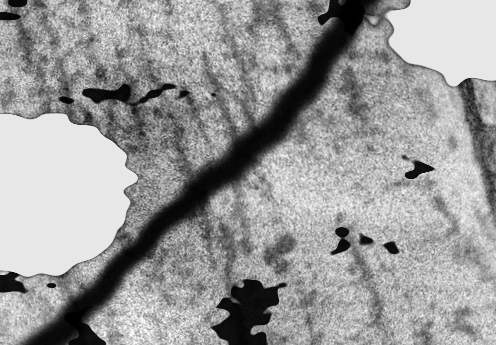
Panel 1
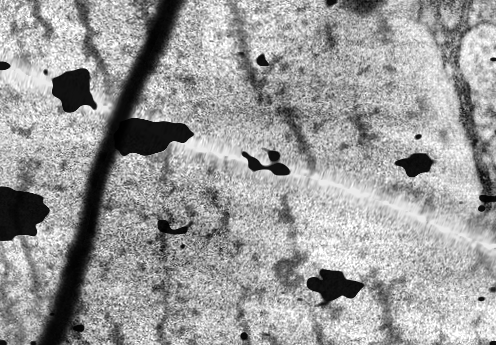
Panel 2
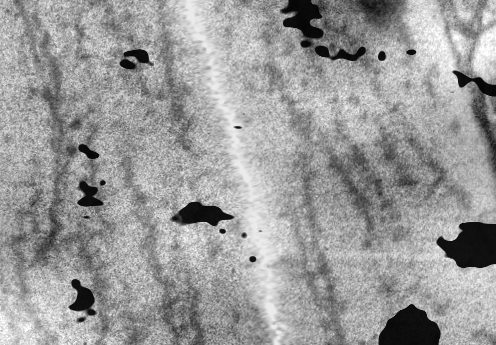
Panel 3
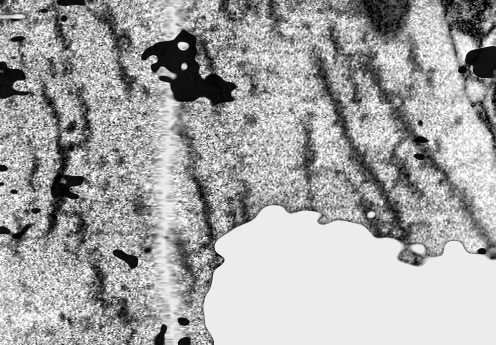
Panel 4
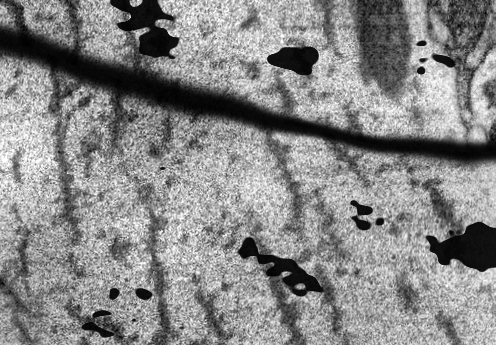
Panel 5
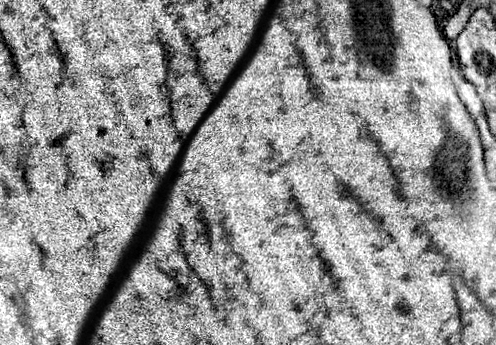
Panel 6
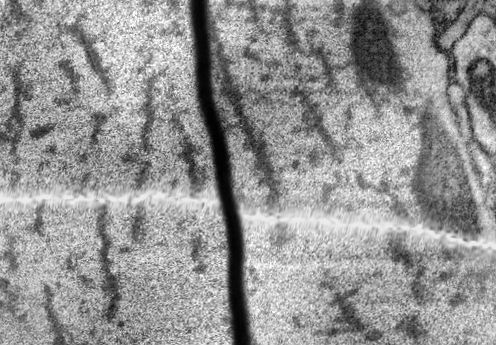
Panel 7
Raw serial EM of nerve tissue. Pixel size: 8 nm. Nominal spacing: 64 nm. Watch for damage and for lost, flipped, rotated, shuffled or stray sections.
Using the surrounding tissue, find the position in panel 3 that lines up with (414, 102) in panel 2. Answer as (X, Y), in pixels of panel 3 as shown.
(429, 100)

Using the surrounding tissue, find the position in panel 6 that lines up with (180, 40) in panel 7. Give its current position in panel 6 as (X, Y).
(183, 53)

